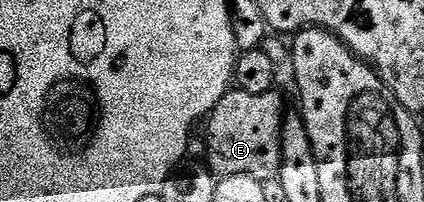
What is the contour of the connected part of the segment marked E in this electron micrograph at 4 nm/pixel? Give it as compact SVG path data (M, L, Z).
M238 89L228 91L221 101L217 101L215 108L207 119L208 123L208 153L205 158L206 166L219 179L234 175L248 175L260 181L274 180L281 165L281 129L285 118L283 99L278 90L269 93L245 93Z

